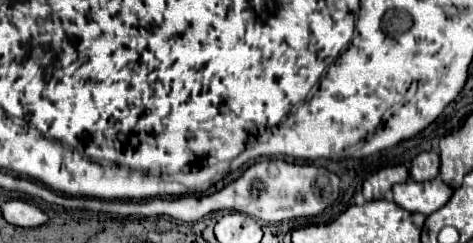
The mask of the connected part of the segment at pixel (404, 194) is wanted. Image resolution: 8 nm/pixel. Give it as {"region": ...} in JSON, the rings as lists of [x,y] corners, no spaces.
{"region":[[[440,177],[424,183],[416,183],[408,179],[406,183],[392,187],[394,203],[398,207],[410,213],[422,213],[422,215],[430,215],[440,207],[444,207],[452,197],[452,193],[454,191],[446,183],[442,183]]]}

